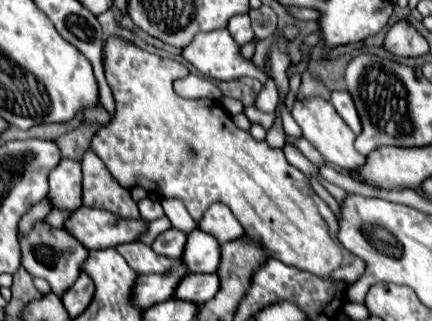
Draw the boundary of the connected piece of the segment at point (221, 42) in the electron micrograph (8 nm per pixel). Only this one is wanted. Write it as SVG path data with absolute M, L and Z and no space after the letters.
M226 29L198 33L190 41L190 45L182 49L182 55L206 77L220 81L252 77L260 79L262 84L267 81L267 76L260 69L256 69L240 55L240 47L236 45L236 41L232 41Z

